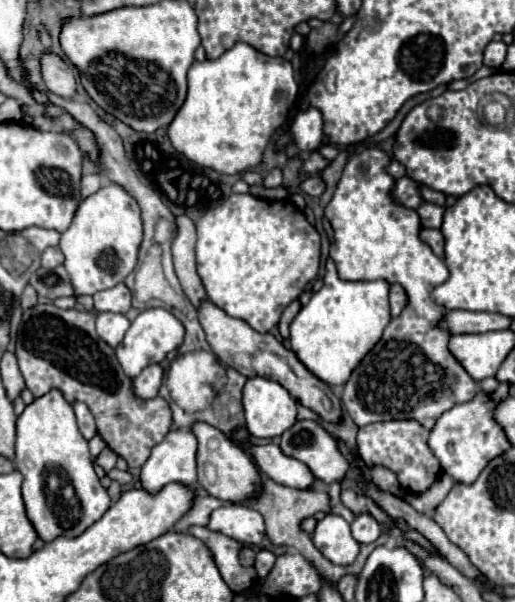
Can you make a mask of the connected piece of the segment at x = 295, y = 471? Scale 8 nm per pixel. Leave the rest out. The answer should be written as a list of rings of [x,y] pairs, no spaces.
[[[278,442],[254,446],[254,462],[268,478],[272,478],[278,484],[298,490],[306,490],[314,484],[312,472],[296,458],[284,456]]]

